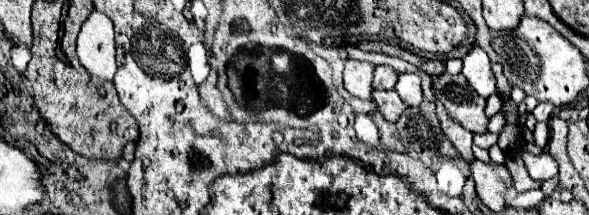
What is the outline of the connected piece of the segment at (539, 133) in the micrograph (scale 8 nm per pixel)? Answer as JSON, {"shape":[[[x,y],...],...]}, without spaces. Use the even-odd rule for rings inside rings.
{"shape":[[[536,123],[536,129],[534,129],[534,139],[536,139],[536,145],[538,147],[546,147],[548,145],[548,135],[550,135],[550,131],[548,131],[548,123]]]}

